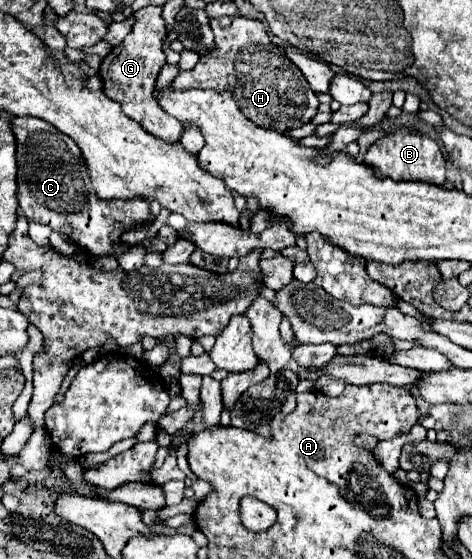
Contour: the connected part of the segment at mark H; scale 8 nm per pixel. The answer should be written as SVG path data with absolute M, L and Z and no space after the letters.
M224 16L212 18L210 24L216 36L216 50L202 56L192 70L180 72L172 82L174 88L209 88L218 92L230 88L232 98L238 102L238 108L246 118L258 126L278 132L300 128L312 120L320 104L316 94L312 88L308 88L308 80L304 80L304 74L292 64L292 60L288 60L286 52L272 42L260 20Z

